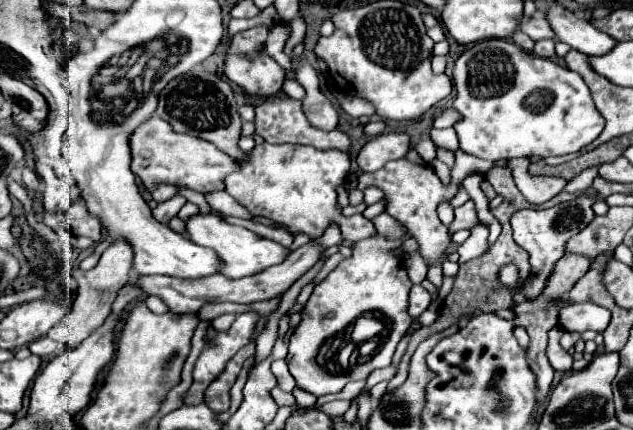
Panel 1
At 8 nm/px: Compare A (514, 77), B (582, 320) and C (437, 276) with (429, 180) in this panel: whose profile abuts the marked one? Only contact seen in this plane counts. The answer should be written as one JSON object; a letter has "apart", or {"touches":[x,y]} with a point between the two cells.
{"A":{"touches":[475,156]},"B":"apart","C":{"touches":[436,262]}}

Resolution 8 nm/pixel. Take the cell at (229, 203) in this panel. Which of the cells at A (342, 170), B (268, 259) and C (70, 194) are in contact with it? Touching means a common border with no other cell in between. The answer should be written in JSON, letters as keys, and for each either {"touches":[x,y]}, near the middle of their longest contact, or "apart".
{"A":{"touches":[238,202]},"B":{"touches":[219,214]},"C":"apart"}

